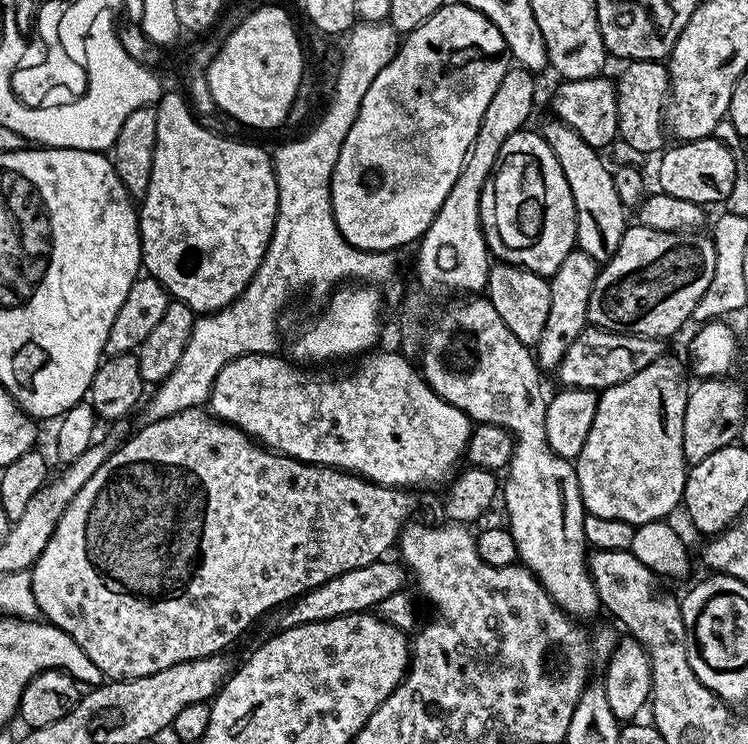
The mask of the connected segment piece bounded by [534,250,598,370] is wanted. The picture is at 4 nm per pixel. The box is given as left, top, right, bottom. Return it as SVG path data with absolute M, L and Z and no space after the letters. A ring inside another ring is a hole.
M574 250L550 277L550 314L546 314L546 326L542 326L542 338L538 338L534 346L536 363L541 369L559 369L570 342L574 342L574 338L578 338L580 331L588 324L588 299L596 281L597 271L598 261L590 258L590 254Z

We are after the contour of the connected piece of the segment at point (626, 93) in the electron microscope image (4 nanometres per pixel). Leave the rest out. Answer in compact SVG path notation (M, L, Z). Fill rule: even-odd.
M629 59L624 65L626 66L621 70L620 77L615 77L614 80L619 139L624 139L636 152L659 153L665 147L666 105L670 99L667 67L659 60L638 59Z

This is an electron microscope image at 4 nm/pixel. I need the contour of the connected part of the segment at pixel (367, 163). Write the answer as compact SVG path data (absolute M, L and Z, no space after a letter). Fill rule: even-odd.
M463 2L445 3L443 8L439 8L430 18L426 18L426 22L422 22L422 26L418 26L403 37L395 58L374 78L366 96L362 98L358 118L354 118L354 126L350 126L350 134L346 134L346 142L342 142L342 150L338 150L338 160L334 162L334 174L332 175L332 185L330 185L334 222L338 226L342 238L346 238L346 242L350 242L350 246L363 252L388 254L391 253L391 248L404 248L407 244L415 245L424 235L430 222L434 222L434 214L438 214L442 202L446 202L446 194L450 194L450 186L454 186L454 182L458 182L458 174L462 174L462 166L466 162L468 152L472 149L472 143L478 134L482 114L486 114L486 106L490 106L490 98L494 98L494 90L498 90L498 82L502 82L502 78L508 72L510 60L505 52L504 39L498 26L494 26L494 22L490 22L490 18L486 18L481 12Z

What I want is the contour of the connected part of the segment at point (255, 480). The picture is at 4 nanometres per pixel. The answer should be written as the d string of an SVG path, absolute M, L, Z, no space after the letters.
M203 407L187 408L145 425L141 432L136 432L133 436L131 433L110 454L110 458L106 458L106 462L98 466L97 472L90 477L90 482L86 482L86 486L82 486L82 490L74 494L50 542L46 542L46 550L42 550L30 569L37 613L47 623L70 634L74 642L78 642L78 646L86 650L90 662L94 662L94 666L98 666L100 673L109 681L146 678L150 674L158 674L158 670L178 666L178 662L201 660L223 653L228 650L224 648L230 647L251 626L252 620L258 619L263 612L287 605L297 596L303 596L312 588L322 586L330 578L341 576L346 570L370 566L370 562L387 557L388 547L391 544L393 547L399 541L404 525L409 523L411 516L408 515L416 508L416 500L412 497L415 495L409 489L387 488L375 484L373 480L366 480L355 472L326 468L319 464L304 464L301 460L282 456L253 440L242 429L219 420Z

